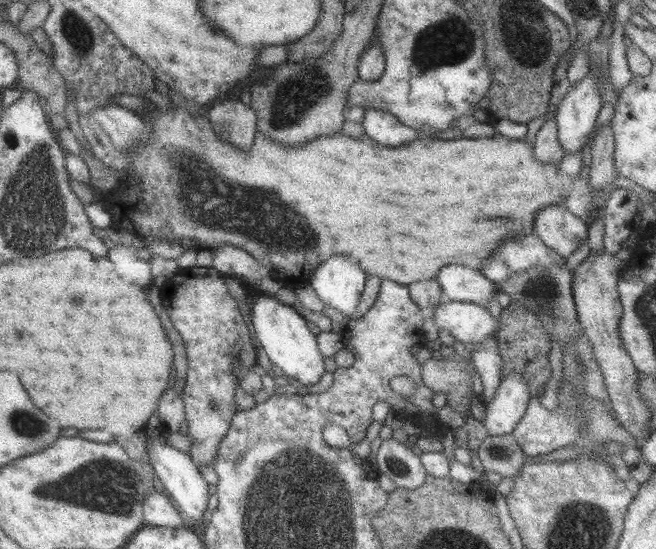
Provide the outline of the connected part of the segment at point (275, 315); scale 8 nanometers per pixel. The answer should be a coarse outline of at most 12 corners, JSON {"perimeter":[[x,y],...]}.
{"perimeter":[[273,295],[249,322],[274,369],[304,386],[324,358],[305,318]]}

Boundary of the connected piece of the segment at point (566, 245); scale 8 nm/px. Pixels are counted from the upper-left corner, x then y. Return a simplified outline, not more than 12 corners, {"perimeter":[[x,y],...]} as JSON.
{"perimeter":[[564,204],[535,216],[534,234],[566,260],[588,227]]}

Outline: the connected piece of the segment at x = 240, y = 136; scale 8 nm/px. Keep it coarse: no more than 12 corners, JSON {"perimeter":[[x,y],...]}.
{"perimeter":[[221,99],[204,109],[221,140],[247,150],[256,130],[254,111]]}

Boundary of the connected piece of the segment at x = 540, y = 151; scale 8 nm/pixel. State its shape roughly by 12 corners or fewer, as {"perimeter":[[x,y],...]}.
{"perimeter":[[553,119],[539,128],[532,158],[548,166],[564,158]]}

